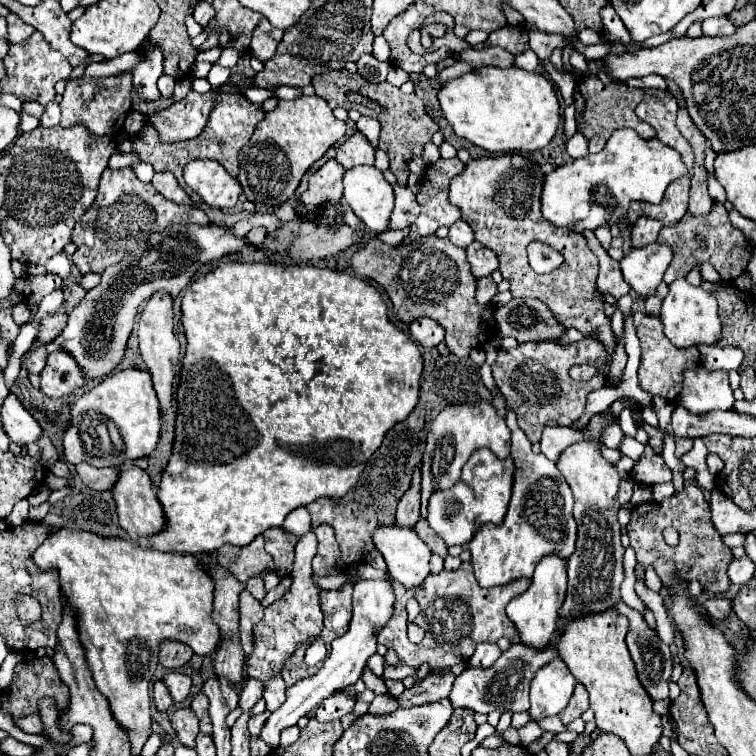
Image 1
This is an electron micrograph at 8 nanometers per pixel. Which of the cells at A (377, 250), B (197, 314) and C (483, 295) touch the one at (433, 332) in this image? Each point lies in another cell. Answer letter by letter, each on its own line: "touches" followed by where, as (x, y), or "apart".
A: touches (434, 321)
B: touches (414, 340)
C: apart

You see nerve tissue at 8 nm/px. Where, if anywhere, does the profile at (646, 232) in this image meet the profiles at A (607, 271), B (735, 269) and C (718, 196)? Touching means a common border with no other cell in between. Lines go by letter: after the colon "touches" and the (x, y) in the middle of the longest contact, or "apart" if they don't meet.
A: apart
B: touches (658, 232)
C: apart

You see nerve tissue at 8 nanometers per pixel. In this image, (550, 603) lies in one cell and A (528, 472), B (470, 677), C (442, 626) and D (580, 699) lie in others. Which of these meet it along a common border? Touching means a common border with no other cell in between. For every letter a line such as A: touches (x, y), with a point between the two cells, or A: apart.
A: touches (543, 558)
B: touches (533, 647)
C: touches (506, 612)
D: apart

